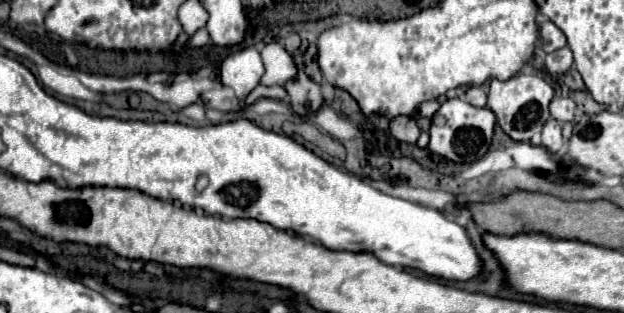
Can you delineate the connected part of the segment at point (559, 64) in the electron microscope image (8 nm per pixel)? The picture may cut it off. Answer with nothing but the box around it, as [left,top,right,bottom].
[545,46,573,76]

